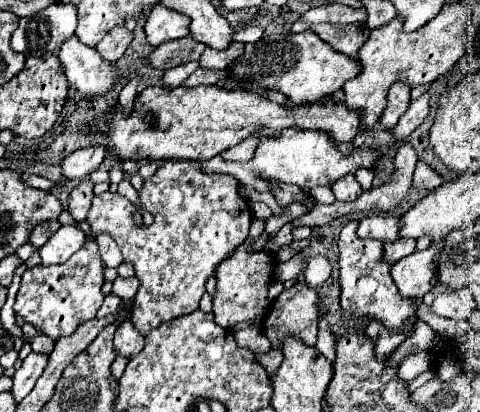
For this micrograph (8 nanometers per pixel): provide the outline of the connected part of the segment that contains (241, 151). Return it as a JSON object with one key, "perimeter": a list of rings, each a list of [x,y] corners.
{"perimeter":[[[247,137],[245,141],[237,143],[235,147],[229,147],[221,153],[221,157],[225,161],[249,161],[255,153],[255,147],[257,147],[257,137]]]}

